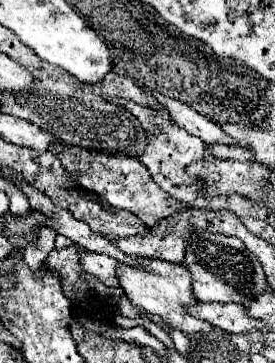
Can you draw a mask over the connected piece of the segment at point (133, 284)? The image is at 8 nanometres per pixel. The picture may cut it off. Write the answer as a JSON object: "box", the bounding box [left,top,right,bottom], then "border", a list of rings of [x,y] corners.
{"box":[117,256,213,334],"border":[[[131,256],[131,260],[139,266],[121,264],[117,268],[117,278],[119,278],[119,286],[125,290],[125,296],[133,306],[145,310],[147,314],[161,316],[163,322],[167,322],[171,328],[177,328],[187,334],[213,330],[211,324],[189,314],[189,306],[193,306],[197,300],[191,290],[191,274],[181,264],[163,262],[157,258],[139,258],[139,256]]]}

